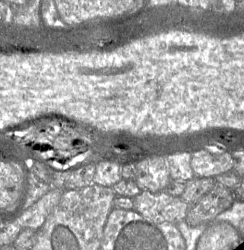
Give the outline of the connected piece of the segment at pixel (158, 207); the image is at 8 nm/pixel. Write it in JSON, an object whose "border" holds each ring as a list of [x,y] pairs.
{"border":[[[141,191],[133,199],[133,210],[155,223],[178,224],[184,220],[191,205],[180,196],[165,191]]]}

